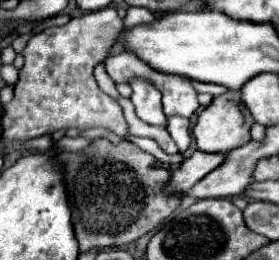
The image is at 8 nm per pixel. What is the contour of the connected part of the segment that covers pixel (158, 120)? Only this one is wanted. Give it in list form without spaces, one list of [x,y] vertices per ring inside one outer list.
[[[131,79],[129,81],[133,95],[131,101],[135,105],[135,113],[139,119],[143,119],[149,125],[163,127],[165,125],[165,113],[161,109],[161,93],[143,79]]]

